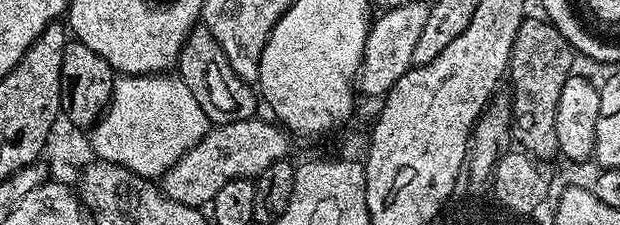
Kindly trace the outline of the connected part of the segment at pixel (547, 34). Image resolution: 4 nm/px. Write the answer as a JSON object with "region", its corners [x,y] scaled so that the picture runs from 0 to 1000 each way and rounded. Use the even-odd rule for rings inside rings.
{"region":[[[881,80],[844,89],[823,227],[819,373],[826,431],[826,604],[834,653],[869,720],[902,689],[897,498],[910,364],[927,316],[927,222]],[[829,422],[829,427],[827,427]]]}

